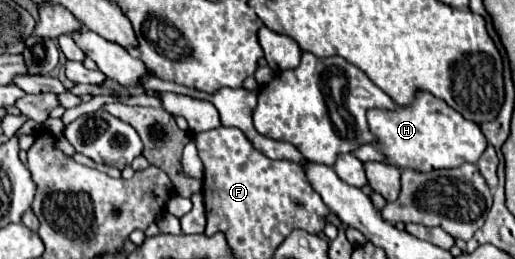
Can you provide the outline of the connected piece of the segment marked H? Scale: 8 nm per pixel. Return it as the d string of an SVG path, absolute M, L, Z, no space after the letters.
M416 91L414 101L406 107L396 107L392 111L388 109L370 109L366 113L368 127L372 135L376 137L376 147L384 155L384 163L398 169L412 169L418 173L428 173L432 169L450 169L460 167L462 163L476 163L480 155L484 153L484 147L488 145L486 137L482 135L480 127L474 121L464 119L456 109L446 105L442 99L434 97L428 91Z

